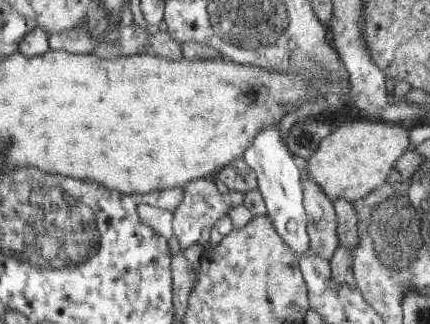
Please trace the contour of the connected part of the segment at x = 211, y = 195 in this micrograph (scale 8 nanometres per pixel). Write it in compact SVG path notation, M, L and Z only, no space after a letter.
M206 178L193 179L182 187L184 201L173 211L173 230L180 247L186 249L200 241L203 229L212 229L221 217L228 215L231 206L228 199L223 198L219 192L215 181L208 181Z

